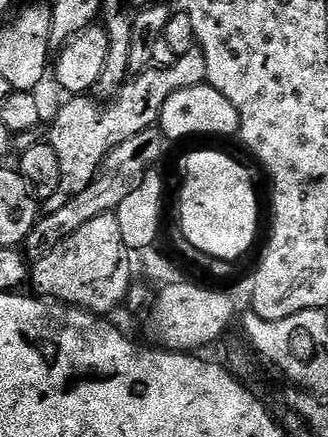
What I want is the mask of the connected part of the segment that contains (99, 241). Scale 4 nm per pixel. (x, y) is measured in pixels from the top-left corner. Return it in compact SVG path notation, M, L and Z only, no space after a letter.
M116 213L95 216L79 228L79 232L71 232L63 244L59 244L43 260L32 263L31 286L32 293L46 300L63 302L67 306L76 306L78 310L90 310L98 316L109 316L117 305L124 303L129 297L129 290L135 285L135 275L128 263L129 247L123 244L123 232L119 232L119 220Z

